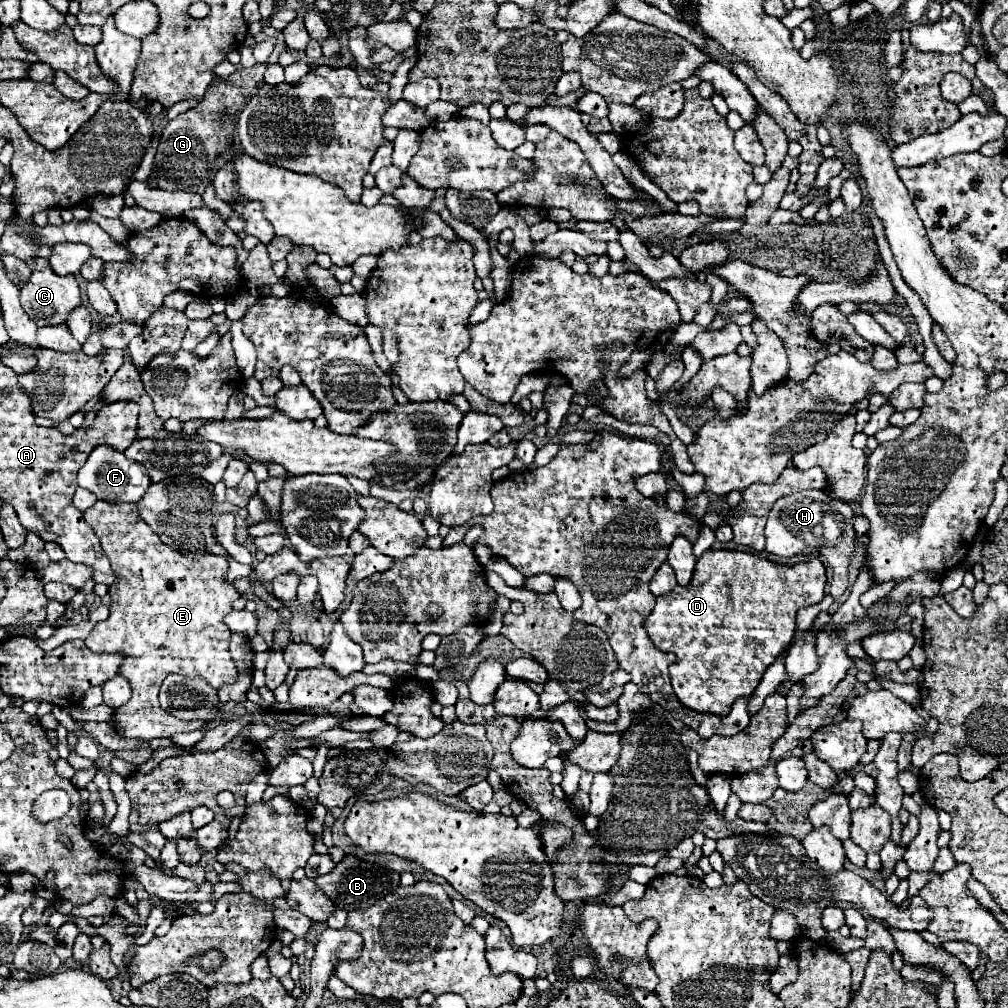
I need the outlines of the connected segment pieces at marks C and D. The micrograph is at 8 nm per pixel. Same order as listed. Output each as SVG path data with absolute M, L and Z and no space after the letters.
M37 258L33 262L33 274L27 284L21 288L21 306L33 318L37 326L55 326L63 324L67 314L81 304L79 284L73 276L59 276L51 270L47 258Z
M705 550L703 556L697 560L697 566L695 566L695 572L693 572L693 578L689 582L689 586L681 586L677 584L669 594L663 594L655 600L655 608L651 610L651 614L647 616L645 620L645 630L649 634L649 638L653 640L653 644L659 648L659 650L665 650L665 652L673 652L677 656L677 662L669 666L669 676L671 676L671 686L673 686L673 692L677 694L679 702L695 712L711 712L711 714L729 714L733 702L739 698L739 696L751 696L753 690L757 688L757 684L761 682L761 676L763 672L773 664L775 656L783 654L787 650L787 646L791 644L793 640L793 634L795 634L795 614L801 606L809 606L809 604L817 604L823 600L825 596L825 566L821 564L819 558L811 558L807 562L801 562L801 564L795 564L795 566L783 566L783 564L775 564L767 558L761 558L759 554L749 554L749 552L739 552L739 550Z

